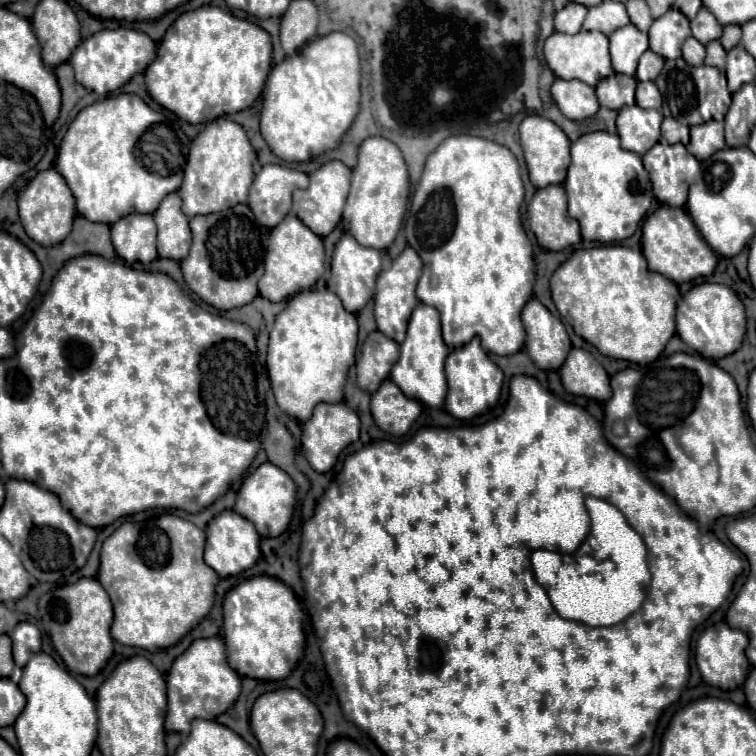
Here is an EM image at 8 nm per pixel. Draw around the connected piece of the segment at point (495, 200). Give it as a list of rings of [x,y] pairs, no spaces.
[[[466,134],[450,136],[426,162],[420,184],[412,196],[410,216],[406,220],[406,240],[424,262],[416,296],[420,302],[434,306],[440,312],[442,336],[450,348],[458,348],[468,344],[474,336],[480,336],[486,352],[506,356],[522,350],[525,330],[520,312],[532,298],[530,280],[534,280],[532,244],[520,218],[522,202],[524,186],[518,160],[502,144]]]

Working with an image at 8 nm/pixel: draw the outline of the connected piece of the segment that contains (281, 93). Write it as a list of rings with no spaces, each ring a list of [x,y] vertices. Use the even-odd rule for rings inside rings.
[[[330,32],[326,36],[314,38],[302,48],[296,56],[288,56],[276,64],[266,80],[268,86],[268,106],[266,106],[266,88],[262,92],[264,104],[260,114],[260,132],[272,152],[286,162],[306,162],[314,156],[324,154],[326,150],[338,148],[342,136],[352,126],[358,114],[360,102],[360,58],[356,42],[344,32]]]

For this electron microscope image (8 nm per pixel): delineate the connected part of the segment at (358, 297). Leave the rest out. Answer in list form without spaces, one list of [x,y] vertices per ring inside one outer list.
[[[344,234],[340,242],[334,248],[332,254],[332,264],[330,264],[330,280],[328,280],[328,290],[332,290],[336,296],[340,296],[344,308],[352,314],[360,312],[368,300],[374,296],[376,290],[376,278],[380,274],[380,252],[374,248],[364,248],[356,244],[356,240],[350,234]]]

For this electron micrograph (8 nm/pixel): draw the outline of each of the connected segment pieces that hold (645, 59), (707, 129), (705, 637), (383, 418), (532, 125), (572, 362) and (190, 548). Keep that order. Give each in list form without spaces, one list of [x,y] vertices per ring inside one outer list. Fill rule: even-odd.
[[[646,50],[644,56],[640,58],[638,62],[638,72],[636,72],[636,78],[640,82],[646,82],[646,80],[656,80],[656,76],[660,74],[664,66],[664,58],[662,56],[656,56],[656,52],[652,50]]]
[[[708,120],[698,126],[690,126],[690,152],[698,160],[706,160],[712,152],[726,148],[724,144],[724,124]]]
[[[722,621],[706,628],[696,644],[696,664],[702,674],[702,680],[710,686],[722,688],[722,690],[736,690],[744,684],[746,674],[750,670],[750,662],[744,654],[748,646],[748,636],[740,630],[730,628]]]
[[[390,378],[382,382],[382,386],[372,394],[370,410],[374,422],[380,430],[388,432],[390,436],[404,436],[412,422],[420,416],[422,406],[416,400],[406,398]]]
[[[526,116],[520,124],[520,144],[524,150],[530,182],[536,188],[546,188],[550,184],[562,184],[570,166],[570,140],[568,136],[552,122],[542,116]]]
[[[570,350],[566,362],[560,368],[560,378],[564,390],[574,396],[586,396],[598,402],[606,402],[612,396],[606,370],[586,350]]]
[[[162,514],[148,522],[124,522],[112,536],[102,544],[98,580],[110,594],[114,604],[114,624],[112,638],[124,646],[136,646],[144,650],[160,650],[174,646],[182,636],[186,636],[202,618],[210,614],[214,602],[214,586],[218,576],[208,564],[204,564],[204,530],[192,522],[178,518],[174,514]]]

